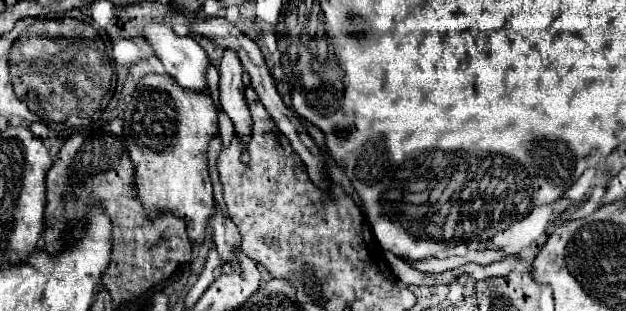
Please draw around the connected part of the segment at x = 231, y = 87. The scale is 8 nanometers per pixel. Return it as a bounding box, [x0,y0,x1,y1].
[219,50,251,140]

